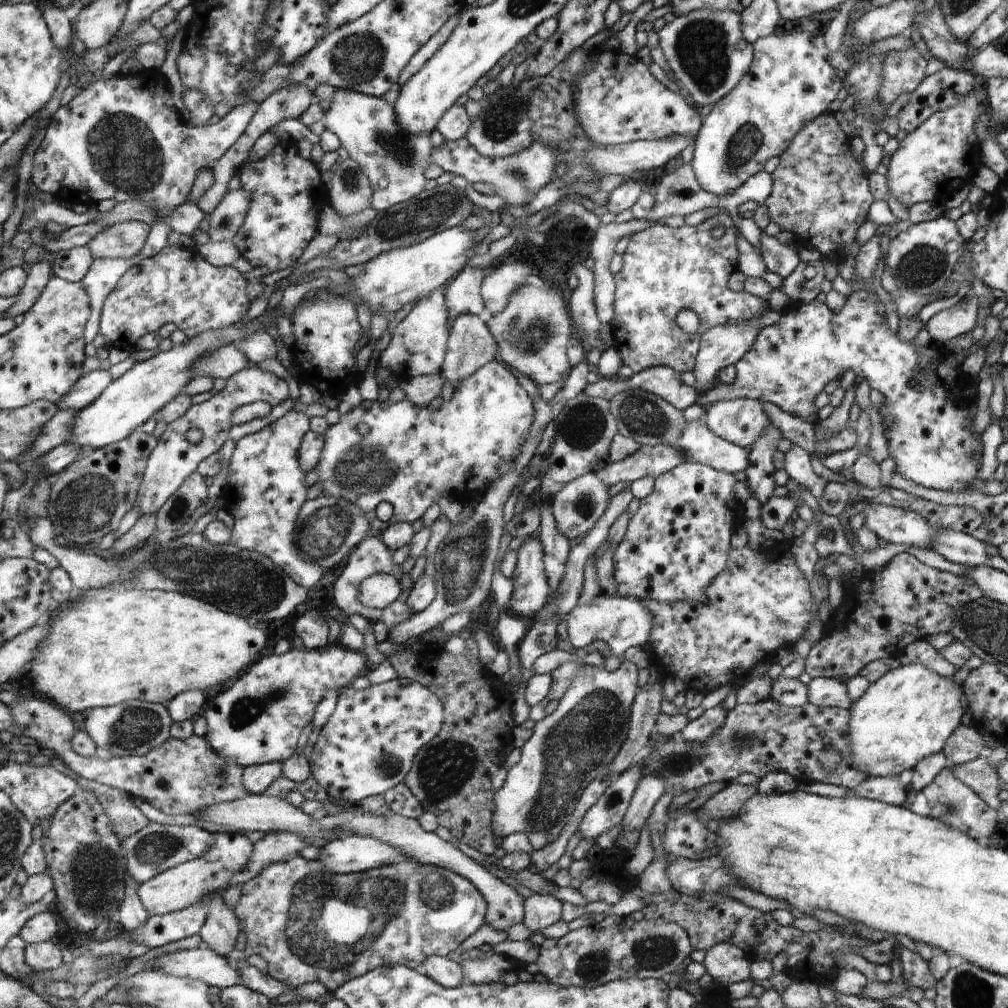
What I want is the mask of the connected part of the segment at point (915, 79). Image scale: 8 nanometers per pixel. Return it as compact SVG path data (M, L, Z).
M914 46L885 56L883 100L888 109L900 94L912 92L926 77L926 58Z

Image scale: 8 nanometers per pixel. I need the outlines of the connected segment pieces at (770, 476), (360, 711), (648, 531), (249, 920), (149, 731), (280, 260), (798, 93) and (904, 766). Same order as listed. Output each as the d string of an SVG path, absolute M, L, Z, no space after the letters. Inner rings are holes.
M770 423L764 428L762 436L751 446L751 465L744 470L745 484L761 506L764 506L775 494L777 470L774 466L774 452L782 438L782 432Z
M398 677L362 690L348 684L339 691L334 711L321 728L318 740L311 746L312 754L307 760L311 773L318 786L336 800L360 804L365 798L383 795L403 782L418 750L437 736L445 720L446 711L438 697L419 682Z
M680 462L680 464L674 466L672 470L661 474L658 478L655 478L654 490L646 496L646 498L640 499L640 505L638 510L629 520L626 534L624 538L620 540L617 544L616 550L613 554L613 568L614 568L614 578L617 584L616 590L617 594L621 597L633 598L639 601L646 600L656 600L657 602L692 602L692 600L704 601L707 598L707 589L710 588L712 582L719 576L720 573L727 566L727 561L730 560L730 538L734 534L734 520L738 516L738 510L740 510L740 502L736 498L736 478L728 472L722 472L716 470L715 467L704 466L700 463L685 463Z
M296 856L292 860L274 862L274 864L266 866L256 878L248 880L248 884L245 884L242 888L242 900L235 909L236 914L239 914L240 922L243 922L243 941L246 945L244 954L247 957L252 955L260 956L268 965L268 974L276 980L286 982L290 987L321 982L333 995L340 986L346 985L353 978L363 977L364 974L378 969L379 966L400 965L411 967L412 970L416 971L420 970L423 962L431 956L448 956L448 954L458 949L470 934L476 933L476 930L484 924L484 914L487 914L486 901L484 895L480 894L478 888L472 886L469 879L456 874L455 871L436 865L426 865L409 859L406 862L380 866L360 874L330 874L328 870L324 870L324 866L318 860L311 861Z
M135 700L113 707L98 707L91 710L82 730L92 735L98 747L107 748L114 757L126 758L127 756L146 756L152 750L164 746L170 740L172 724L174 721L168 706Z
M288 137L284 141L277 141L274 150L270 150L262 160L245 164L240 179L241 186L250 194L250 208L246 224L234 242L251 267L261 268L265 276L294 266L311 240L321 233L320 210L326 207L328 198L327 186L320 180L320 171L320 166L316 166L316 162L310 159L304 159L304 154L300 154L300 146Z
M798 32L790 36L768 36L753 42L756 46L752 74L740 82L736 90L728 93L724 102L716 102L703 120L703 129L694 140L694 156L691 167L702 190L716 196L726 196L746 184L755 174L762 172L764 162L770 156L780 156L791 146L791 142L808 124L822 114L830 102L836 100L842 80L836 76L828 62L829 50L824 46L824 38L812 36L810 32Z
M920 662L906 664L886 672L873 682L862 698L853 702L851 710L848 740L851 742L850 768L858 768L866 772L866 778L892 778L900 776L905 770L913 770L915 766L932 754L938 754L947 745L951 734L961 725L960 718L964 706L960 702L961 685L952 677L944 678L926 668Z

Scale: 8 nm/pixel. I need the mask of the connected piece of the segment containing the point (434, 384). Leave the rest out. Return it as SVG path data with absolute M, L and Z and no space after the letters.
M438 372L430 376L407 378L401 386L410 402L414 402L416 406L430 406L430 402L441 394L444 382L446 379Z

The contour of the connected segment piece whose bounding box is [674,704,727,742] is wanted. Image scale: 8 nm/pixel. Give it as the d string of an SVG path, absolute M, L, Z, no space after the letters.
M723 704L705 710L697 719L688 724L679 732L674 734L676 739L682 738L684 742L706 742L712 732L716 732L720 725L724 724L727 711Z

